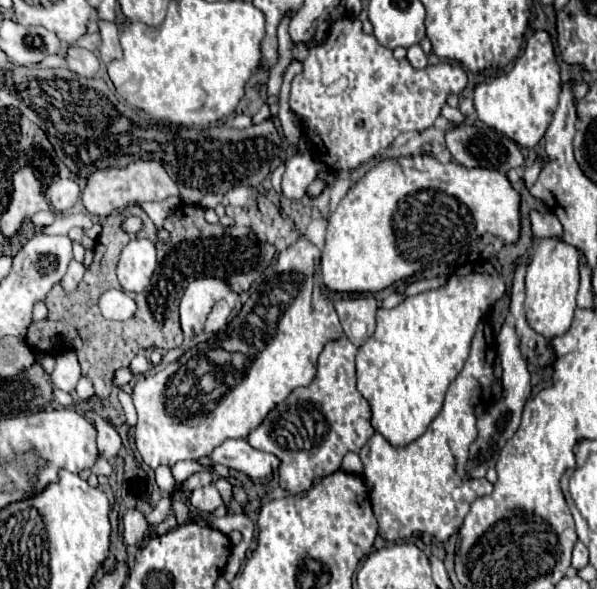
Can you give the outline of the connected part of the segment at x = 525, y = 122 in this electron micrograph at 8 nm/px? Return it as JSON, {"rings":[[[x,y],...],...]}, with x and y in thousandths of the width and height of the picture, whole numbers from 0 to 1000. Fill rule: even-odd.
{"rings":[[[901,53],[883,66],[881,87],[864,100],[854,124],[843,124],[821,141],[797,144],[794,182],[801,202],[817,216],[844,226],[871,250],[898,250],[928,199],[938,151],[938,110],[931,104],[921,59],[915,53]]]}

